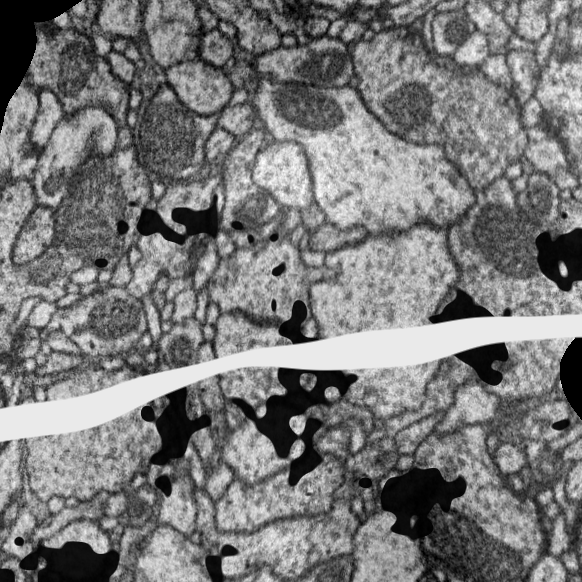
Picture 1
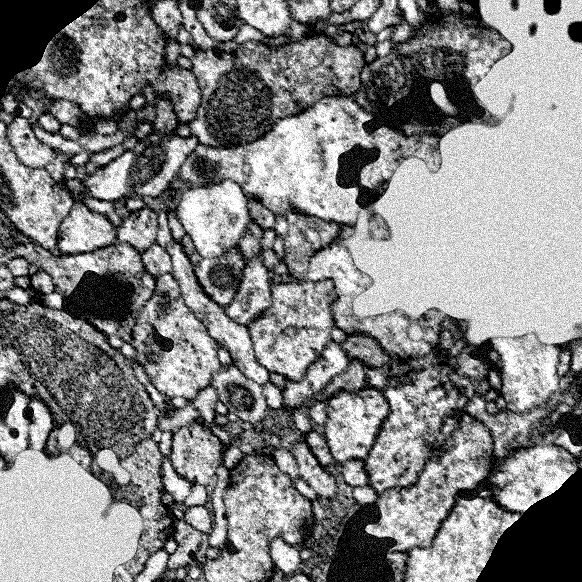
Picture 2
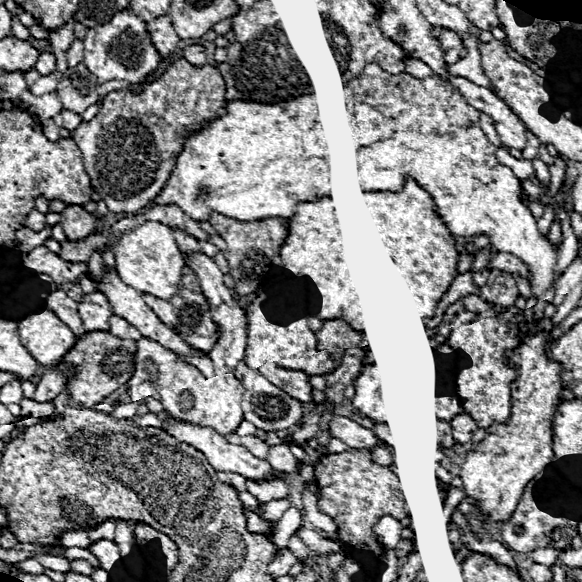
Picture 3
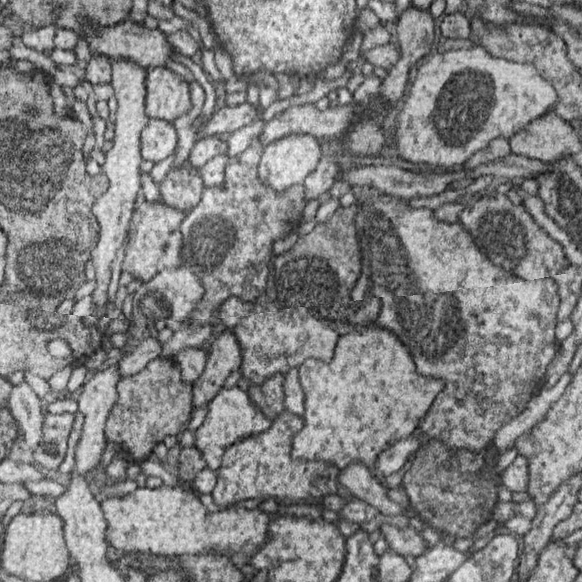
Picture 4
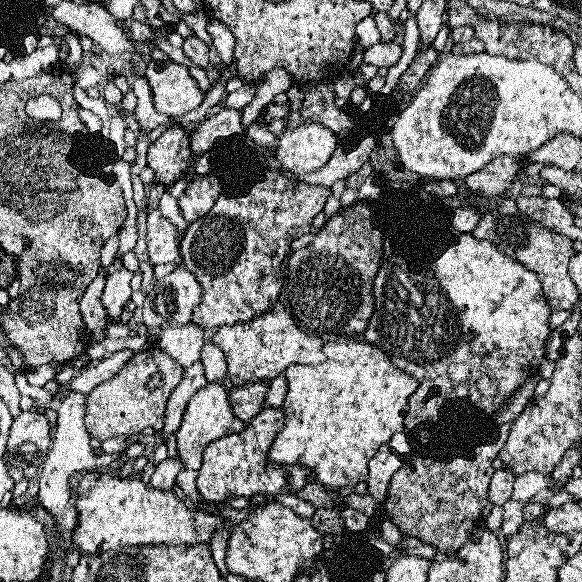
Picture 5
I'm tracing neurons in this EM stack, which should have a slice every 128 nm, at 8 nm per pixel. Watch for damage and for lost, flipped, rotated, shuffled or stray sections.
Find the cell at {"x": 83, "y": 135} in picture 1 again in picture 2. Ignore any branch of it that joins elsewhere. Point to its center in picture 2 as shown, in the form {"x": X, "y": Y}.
{"x": 41, "y": 426}

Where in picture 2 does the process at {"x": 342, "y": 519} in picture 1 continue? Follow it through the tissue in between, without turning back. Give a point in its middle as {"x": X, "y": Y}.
{"x": 399, "y": 518}

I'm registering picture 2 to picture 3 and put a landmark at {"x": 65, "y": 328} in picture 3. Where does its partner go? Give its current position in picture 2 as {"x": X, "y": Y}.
{"x": 103, "y": 236}

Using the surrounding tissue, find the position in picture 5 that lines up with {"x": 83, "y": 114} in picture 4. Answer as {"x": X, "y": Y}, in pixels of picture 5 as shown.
{"x": 98, "y": 114}

